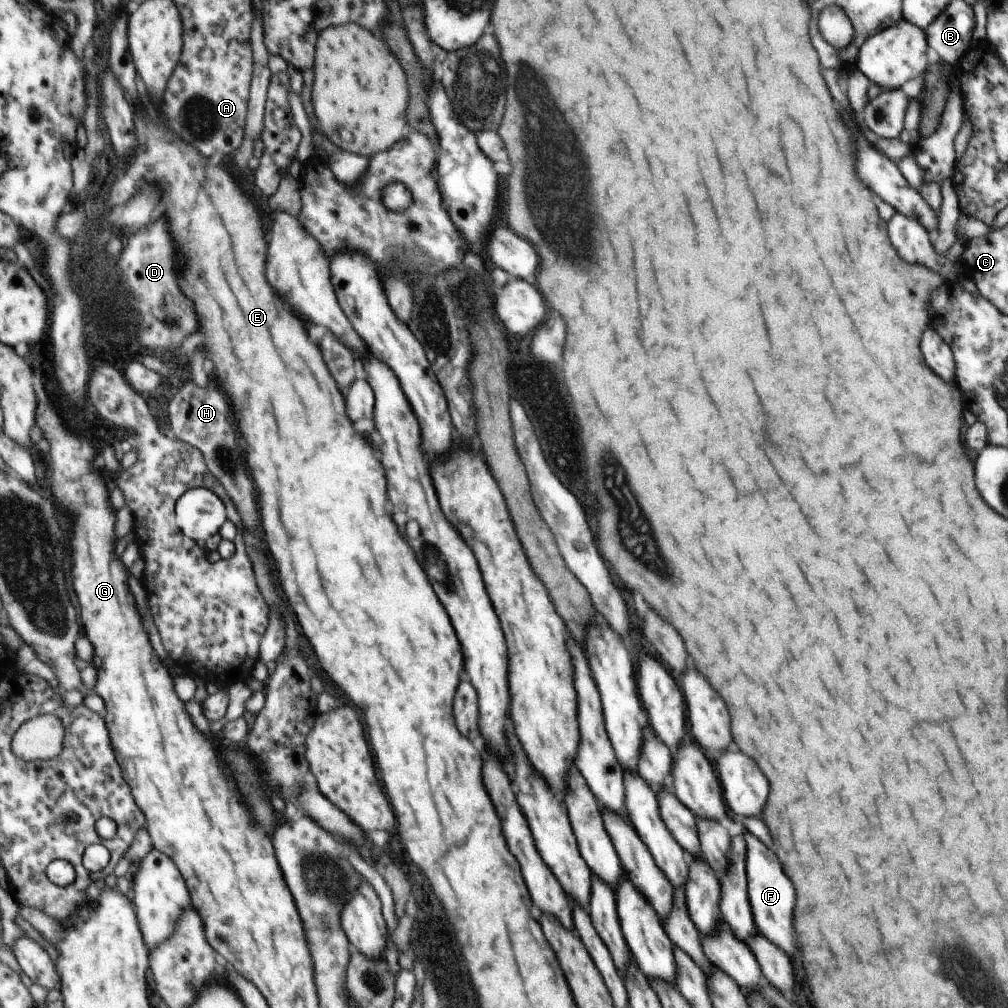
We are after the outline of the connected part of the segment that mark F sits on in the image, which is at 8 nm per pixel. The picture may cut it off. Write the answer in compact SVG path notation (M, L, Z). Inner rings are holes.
M743 828L743 840L746 843L746 880L748 882L748 892L750 907L753 909L754 923L757 925L757 932L763 935L770 943L775 944L785 951L789 956L795 950L795 938L793 938L793 928L791 928L791 908L795 900L793 886L789 878L781 872L781 866L777 862L777 856L765 848L753 833Z

